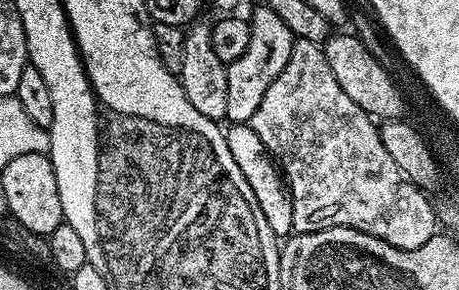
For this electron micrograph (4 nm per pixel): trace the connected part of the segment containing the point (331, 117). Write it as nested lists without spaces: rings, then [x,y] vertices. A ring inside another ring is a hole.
[[[308,39],[295,40],[292,55],[288,59],[288,63],[284,63],[284,71],[280,71],[280,75],[276,75],[276,79],[272,79],[272,87],[268,87],[268,91],[264,91],[264,99],[260,99],[260,105],[256,107],[256,113],[252,115],[248,124],[254,128],[256,135],[260,135],[260,143],[264,143],[264,147],[274,158],[289,188],[294,233],[324,231],[328,227],[352,227],[364,231],[376,239],[384,239],[384,243],[401,249],[422,249],[424,243],[428,243],[428,239],[436,236],[436,229],[434,229],[436,227],[435,206],[426,199],[427,194],[411,183],[402,174],[400,167],[396,167],[396,163],[392,163],[392,155],[388,155],[388,151],[384,148],[384,143],[378,134],[379,128],[370,114],[364,112],[360,107],[356,107],[356,103],[352,103],[352,99],[348,99],[348,95],[344,95],[340,83],[336,83],[336,75],[332,75],[332,67],[328,67],[326,50],[322,45],[312,43]]]

